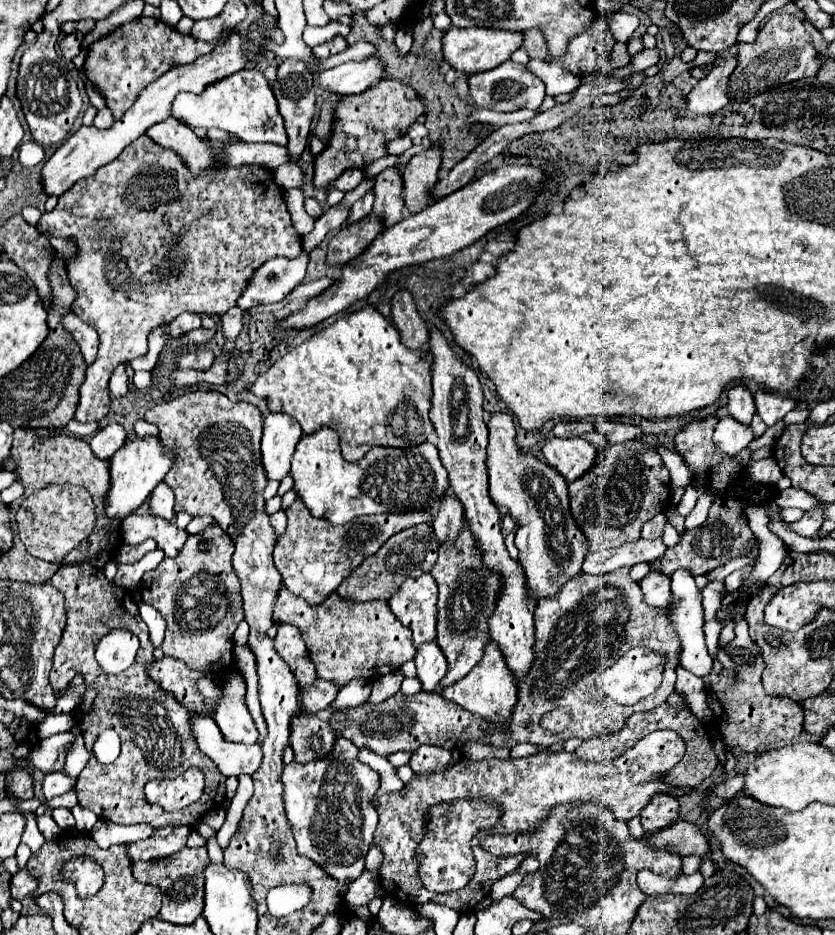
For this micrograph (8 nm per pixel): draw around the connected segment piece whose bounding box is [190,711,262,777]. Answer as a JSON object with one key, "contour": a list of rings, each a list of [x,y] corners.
{"contour":[[[190,711],[190,729],[200,751],[208,755],[224,775],[252,775],[260,767],[260,745],[244,745],[224,739],[216,721],[206,713]]]}

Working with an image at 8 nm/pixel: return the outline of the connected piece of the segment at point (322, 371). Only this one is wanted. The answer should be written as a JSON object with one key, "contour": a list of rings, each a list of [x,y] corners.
{"contour":[[[366,305],[360,311],[340,317],[330,327],[318,331],[302,345],[288,351],[264,375],[258,377],[250,391],[264,397],[270,411],[282,411],[296,417],[304,433],[314,433],[322,425],[334,429],[340,435],[342,455],[348,461],[360,459],[372,445],[420,445],[434,431],[428,417],[432,401],[428,355],[422,349],[408,349],[402,343],[400,331],[376,309],[376,305]]]}

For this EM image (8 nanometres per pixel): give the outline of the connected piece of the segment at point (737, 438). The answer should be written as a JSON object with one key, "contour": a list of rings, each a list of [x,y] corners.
{"contour":[[[728,415],[726,417],[720,417],[720,421],[718,421],[716,429],[714,429],[714,437],[712,437],[712,441],[716,443],[716,447],[722,453],[728,453],[728,455],[736,455],[752,439],[754,439],[752,429],[750,427],[744,427],[742,423],[732,421]]]}

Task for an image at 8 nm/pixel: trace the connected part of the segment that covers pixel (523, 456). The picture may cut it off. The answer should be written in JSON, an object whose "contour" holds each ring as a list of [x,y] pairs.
{"contour":[[[492,413],[488,421],[488,455],[486,455],[486,467],[490,477],[490,497],[494,505],[500,509],[500,513],[510,515],[518,523],[516,531],[516,547],[520,551],[520,563],[524,567],[530,599],[536,601],[540,597],[554,595],[572,575],[578,575],[582,571],[584,557],[588,553],[588,543],[582,535],[582,531],[576,527],[570,507],[568,507],[568,491],[564,477],[554,471],[550,465],[538,461],[532,453],[522,453],[516,443],[516,427],[508,413]]]}

